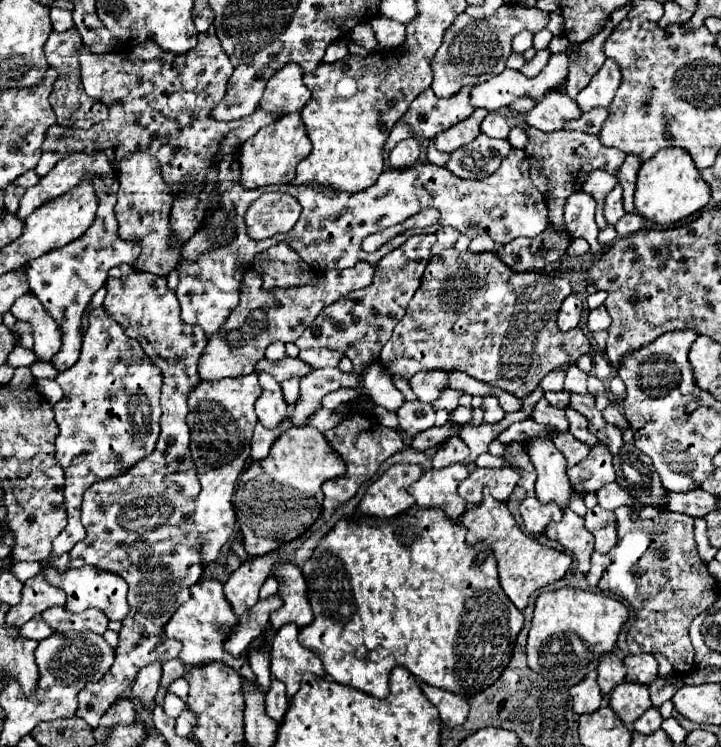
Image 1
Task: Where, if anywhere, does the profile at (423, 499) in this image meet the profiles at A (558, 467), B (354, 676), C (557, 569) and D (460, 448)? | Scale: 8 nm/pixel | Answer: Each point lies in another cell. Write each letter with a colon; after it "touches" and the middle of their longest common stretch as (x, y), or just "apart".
A: apart
B: touches (440, 509)
C: touches (463, 514)
D: touches (446, 466)

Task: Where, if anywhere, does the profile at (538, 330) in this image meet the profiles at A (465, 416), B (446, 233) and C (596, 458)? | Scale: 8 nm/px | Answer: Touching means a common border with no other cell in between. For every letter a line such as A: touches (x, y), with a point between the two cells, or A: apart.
A: apart
B: touches (441, 251)
C: apart

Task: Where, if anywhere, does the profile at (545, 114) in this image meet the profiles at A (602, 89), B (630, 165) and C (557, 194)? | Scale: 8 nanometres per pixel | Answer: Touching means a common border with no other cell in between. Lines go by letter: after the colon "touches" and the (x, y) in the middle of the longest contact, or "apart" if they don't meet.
A: touches (578, 106)
B: apart
C: touches (541, 130)

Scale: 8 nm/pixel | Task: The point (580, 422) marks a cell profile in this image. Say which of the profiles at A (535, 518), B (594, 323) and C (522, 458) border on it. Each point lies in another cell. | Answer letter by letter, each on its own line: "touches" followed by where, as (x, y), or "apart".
A: apart
B: apart
C: apart

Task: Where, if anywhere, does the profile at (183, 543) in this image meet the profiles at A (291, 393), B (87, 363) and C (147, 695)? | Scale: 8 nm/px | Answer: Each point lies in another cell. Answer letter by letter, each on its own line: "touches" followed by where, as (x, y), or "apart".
A: apart
B: touches (159, 420)
C: touches (144, 666)

